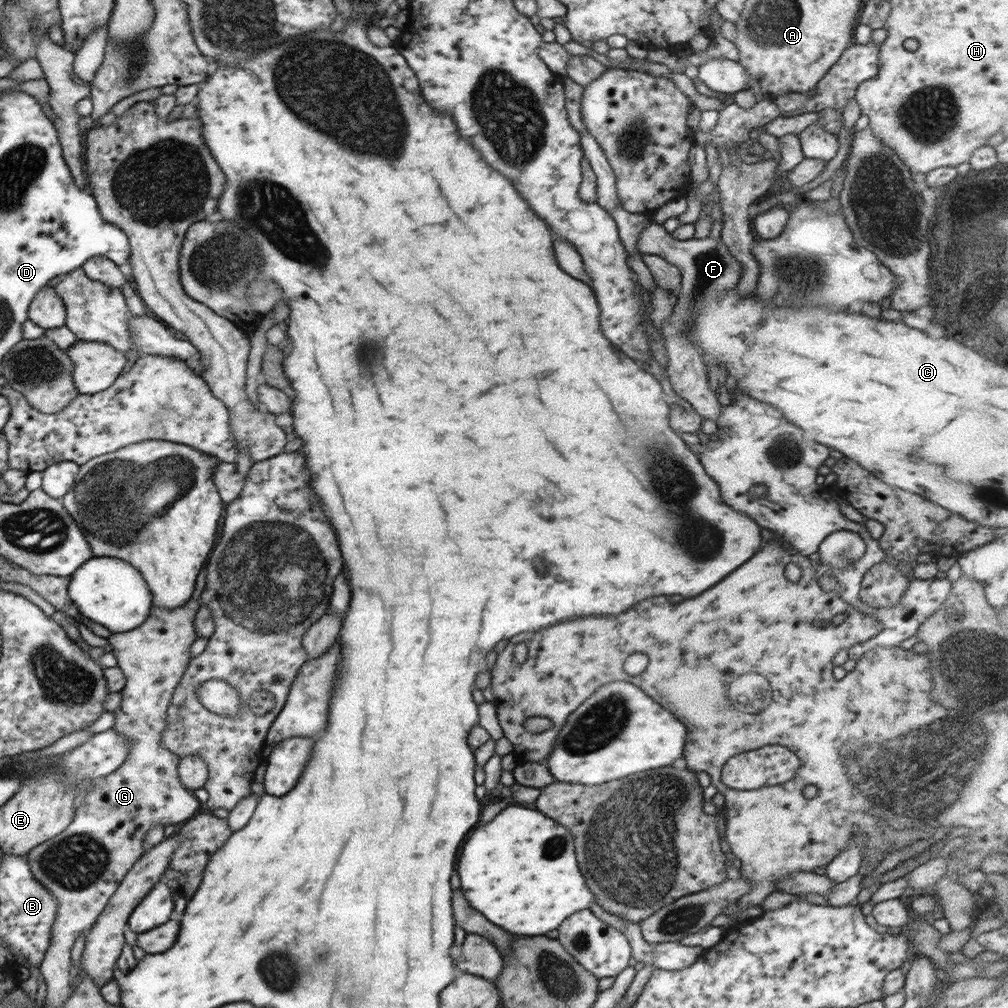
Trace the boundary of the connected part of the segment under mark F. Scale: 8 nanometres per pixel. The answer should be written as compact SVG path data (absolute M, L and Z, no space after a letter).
M648 223L640 232L638 238L638 250L642 254L656 254L662 259L666 259L670 264L677 266L681 270L681 286L678 295L678 301L674 307L673 313L662 322L663 337L666 339L665 348L668 355L667 376L670 379L670 384L676 394L676 397L682 397L690 402L694 410L701 418L710 418L717 422L721 413L721 405L718 402L714 391L710 389L710 380L708 373L708 365L703 360L701 350L687 340L687 336L691 333L691 326L695 323L692 318L696 318L698 313L703 311L704 306L709 305L714 295L727 291L734 290L737 285L738 278L741 276L743 268L741 262L737 261L731 254L729 249L724 244L723 240L716 238L704 238L704 240L677 240L671 234L668 234L664 227L659 223Z

